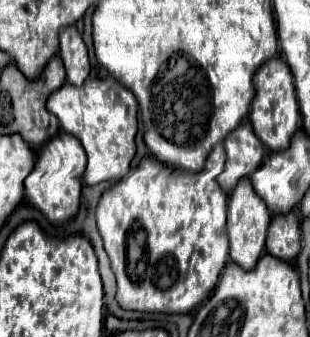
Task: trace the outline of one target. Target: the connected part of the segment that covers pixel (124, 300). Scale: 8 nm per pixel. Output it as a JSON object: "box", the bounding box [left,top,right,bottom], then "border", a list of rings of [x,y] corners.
{"box":[97,157,229,313],"border":[[[145,157],[135,169],[101,195],[97,205],[97,225],[117,279],[117,301],[123,309],[147,313],[189,313],[211,295],[229,257],[225,235],[227,195],[215,179],[221,173],[223,163],[225,159],[215,157],[211,161],[209,157],[209,163],[199,173],[181,175],[157,159]]]}

